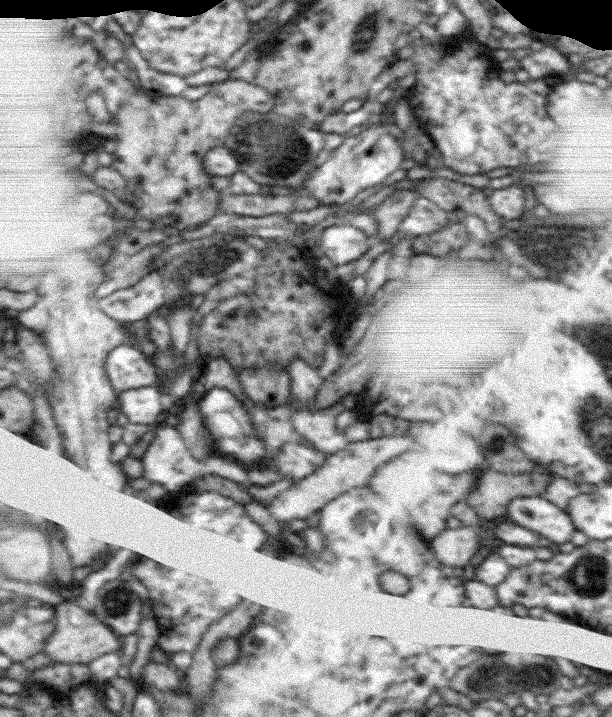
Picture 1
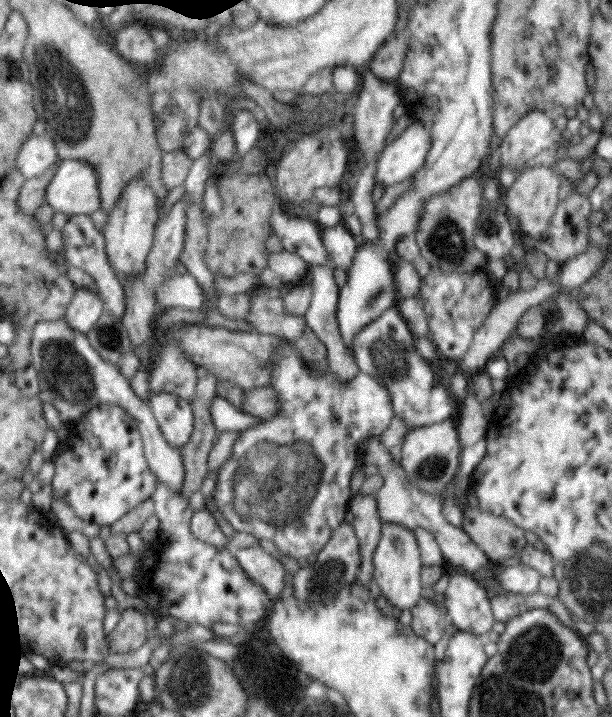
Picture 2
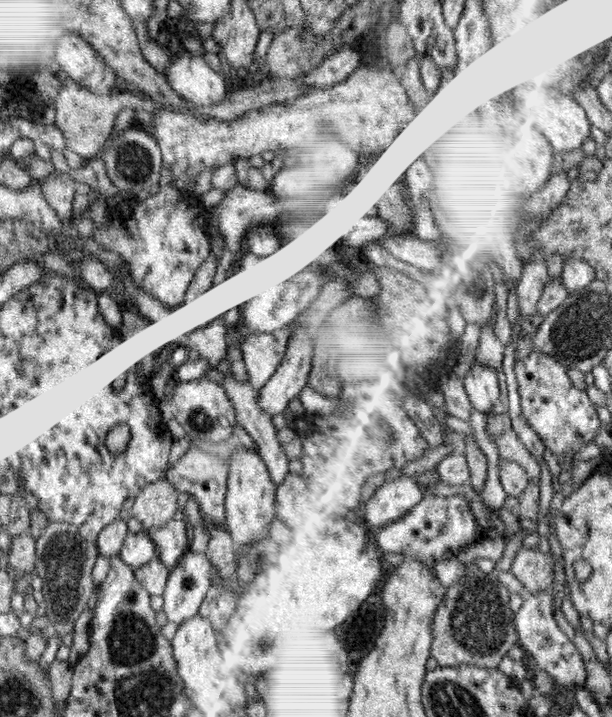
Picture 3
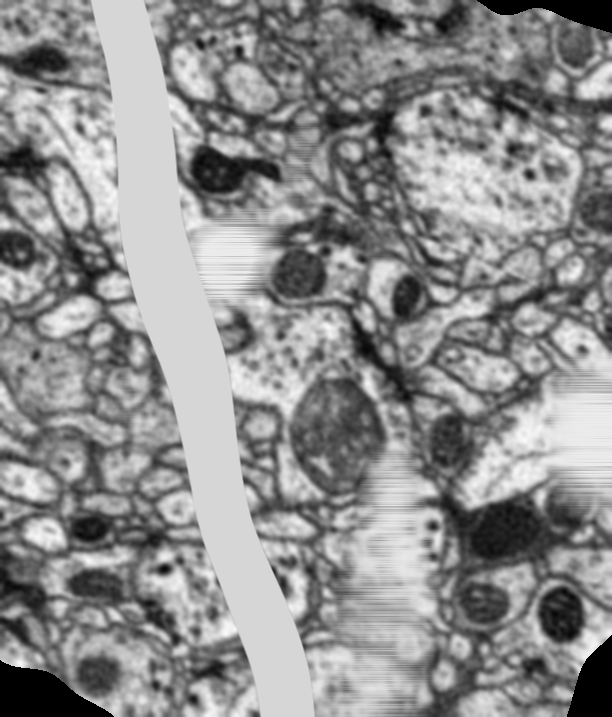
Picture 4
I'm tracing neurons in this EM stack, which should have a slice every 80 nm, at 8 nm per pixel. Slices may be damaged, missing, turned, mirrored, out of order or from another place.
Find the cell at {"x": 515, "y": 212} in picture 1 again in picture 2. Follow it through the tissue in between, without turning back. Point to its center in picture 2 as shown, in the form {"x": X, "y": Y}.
{"x": 128, "y": 635}

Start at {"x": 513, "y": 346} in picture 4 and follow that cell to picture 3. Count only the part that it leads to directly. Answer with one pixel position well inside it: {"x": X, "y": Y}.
{"x": 221, "y": 602}

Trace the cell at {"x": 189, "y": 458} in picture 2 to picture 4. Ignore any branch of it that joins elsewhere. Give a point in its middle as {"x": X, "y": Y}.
{"x": 265, "y": 483}

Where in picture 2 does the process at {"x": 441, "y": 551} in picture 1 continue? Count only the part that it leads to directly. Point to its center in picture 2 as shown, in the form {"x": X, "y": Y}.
{"x": 497, "y": 538}

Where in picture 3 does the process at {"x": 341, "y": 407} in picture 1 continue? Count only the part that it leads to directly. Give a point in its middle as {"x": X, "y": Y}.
{"x": 292, "y": 377}

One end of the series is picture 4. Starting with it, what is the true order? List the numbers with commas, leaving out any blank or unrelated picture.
4, 2, 3, 1

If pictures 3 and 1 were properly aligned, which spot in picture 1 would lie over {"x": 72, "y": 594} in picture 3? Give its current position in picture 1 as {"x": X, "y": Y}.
{"x": 526, "y": 667}

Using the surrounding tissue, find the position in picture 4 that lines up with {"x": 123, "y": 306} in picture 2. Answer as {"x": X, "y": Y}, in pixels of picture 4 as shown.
{"x": 64, "y": 503}

